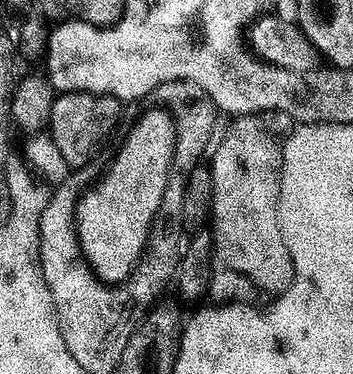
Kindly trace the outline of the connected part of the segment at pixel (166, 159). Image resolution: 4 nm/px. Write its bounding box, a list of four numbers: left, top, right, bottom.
[76,109,175,285]

